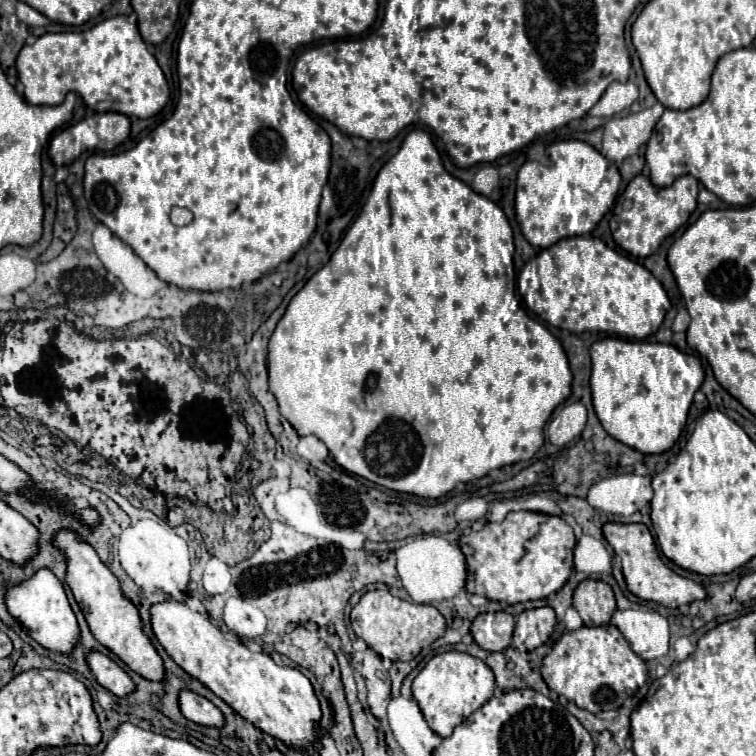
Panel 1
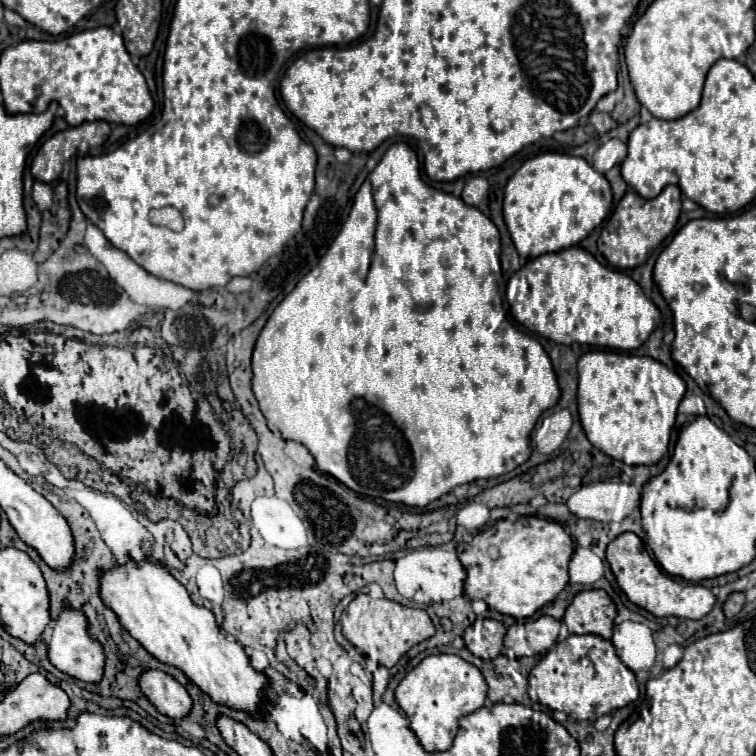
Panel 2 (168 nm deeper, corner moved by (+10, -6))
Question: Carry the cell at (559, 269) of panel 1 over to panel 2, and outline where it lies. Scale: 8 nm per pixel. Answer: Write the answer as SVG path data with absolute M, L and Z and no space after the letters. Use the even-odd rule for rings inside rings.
M579 246L529 260L508 280L506 299L519 324L567 346L579 342L613 350L635 350L661 322L657 306L631 276L607 268Z

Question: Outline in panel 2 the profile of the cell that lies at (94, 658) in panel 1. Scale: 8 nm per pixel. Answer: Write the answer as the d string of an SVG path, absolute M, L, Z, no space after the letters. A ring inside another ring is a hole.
M65 608L59 616L59 620L55 622L51 640L49 640L49 660L53 666L57 666L61 672L83 680L83 682L91 682L91 684L99 684L103 678L103 666L105 666L105 654L101 652L101 646L89 638L87 634L87 620L83 616L83 612L77 610L69 610Z

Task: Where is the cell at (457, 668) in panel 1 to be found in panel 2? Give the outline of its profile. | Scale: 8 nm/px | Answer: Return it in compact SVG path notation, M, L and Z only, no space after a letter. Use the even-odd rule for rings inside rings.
M455 654L427 656L397 686L395 700L411 722L411 730L427 752L449 750L459 730L459 718L475 712L487 700L487 684L477 666Z

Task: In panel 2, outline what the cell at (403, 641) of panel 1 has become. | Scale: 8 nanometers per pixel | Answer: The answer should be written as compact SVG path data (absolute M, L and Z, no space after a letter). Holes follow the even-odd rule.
M359 592L353 602L343 610L341 616L343 636L365 656L375 660L381 666L395 666L397 660L415 644L431 638L435 634L435 626L425 610L409 608L403 604L397 604L387 598L373 600L369 594Z

